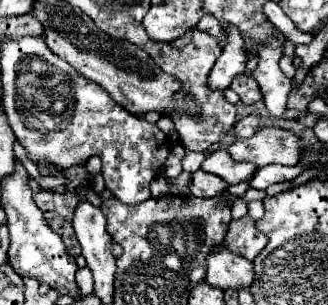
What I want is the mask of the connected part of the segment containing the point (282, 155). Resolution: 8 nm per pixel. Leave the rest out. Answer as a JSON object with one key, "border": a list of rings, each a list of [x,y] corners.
{"border":[[[262,128],[252,138],[238,138],[228,146],[228,152],[234,160],[252,162],[254,166],[294,166],[298,164],[300,150],[300,138],[282,128]]]}

